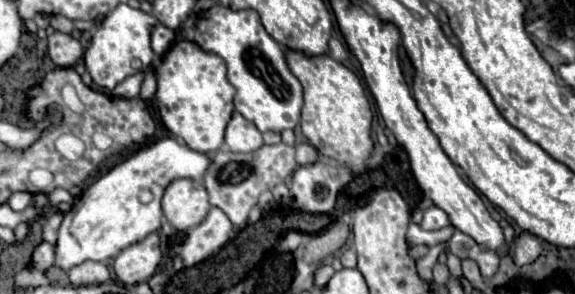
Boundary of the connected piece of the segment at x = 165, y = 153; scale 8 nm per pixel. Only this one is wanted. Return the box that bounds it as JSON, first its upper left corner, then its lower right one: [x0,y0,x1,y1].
[54,138,210,272]

